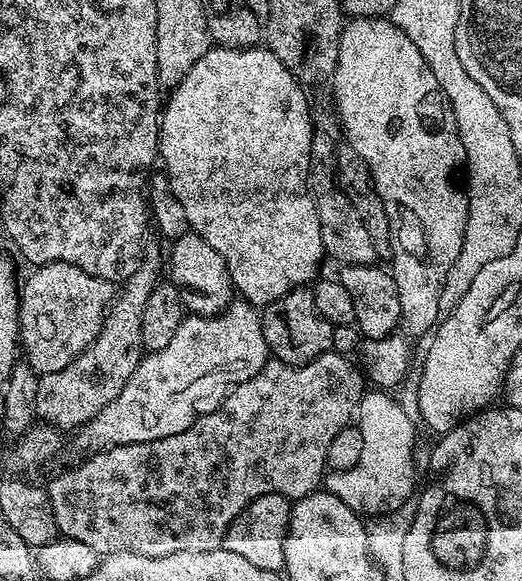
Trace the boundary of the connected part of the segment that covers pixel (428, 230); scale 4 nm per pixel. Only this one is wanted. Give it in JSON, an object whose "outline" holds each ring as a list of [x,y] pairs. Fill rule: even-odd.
{"outline":[[[354,18],[343,27],[338,38],[338,63],[334,65],[333,80],[332,108],[337,115],[341,135],[369,168],[378,197],[386,203],[393,243],[397,251],[399,248],[406,255],[392,267],[400,294],[400,330],[379,340],[366,340],[364,344],[364,368],[369,379],[371,376],[379,389],[394,390],[390,388],[396,387],[410,368],[410,340],[424,335],[426,331],[427,335],[439,319],[438,303],[442,297],[442,287],[464,242],[468,196],[463,189],[462,192],[458,189],[454,181],[454,167],[457,164],[459,167],[464,160],[464,144],[460,142],[454,108],[448,102],[440,82],[436,82],[436,74],[432,74],[428,62],[424,62],[424,54],[416,50],[416,42],[412,42],[404,30],[394,25],[393,19]]]}

